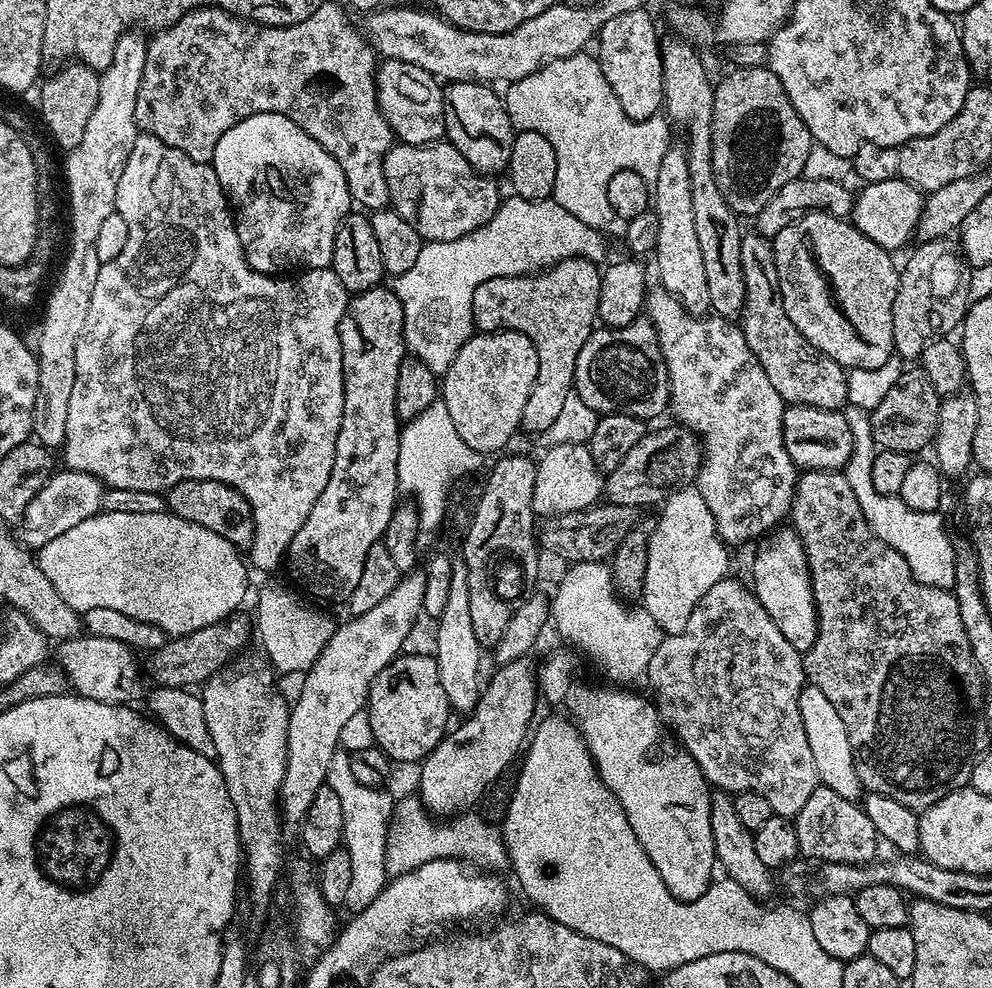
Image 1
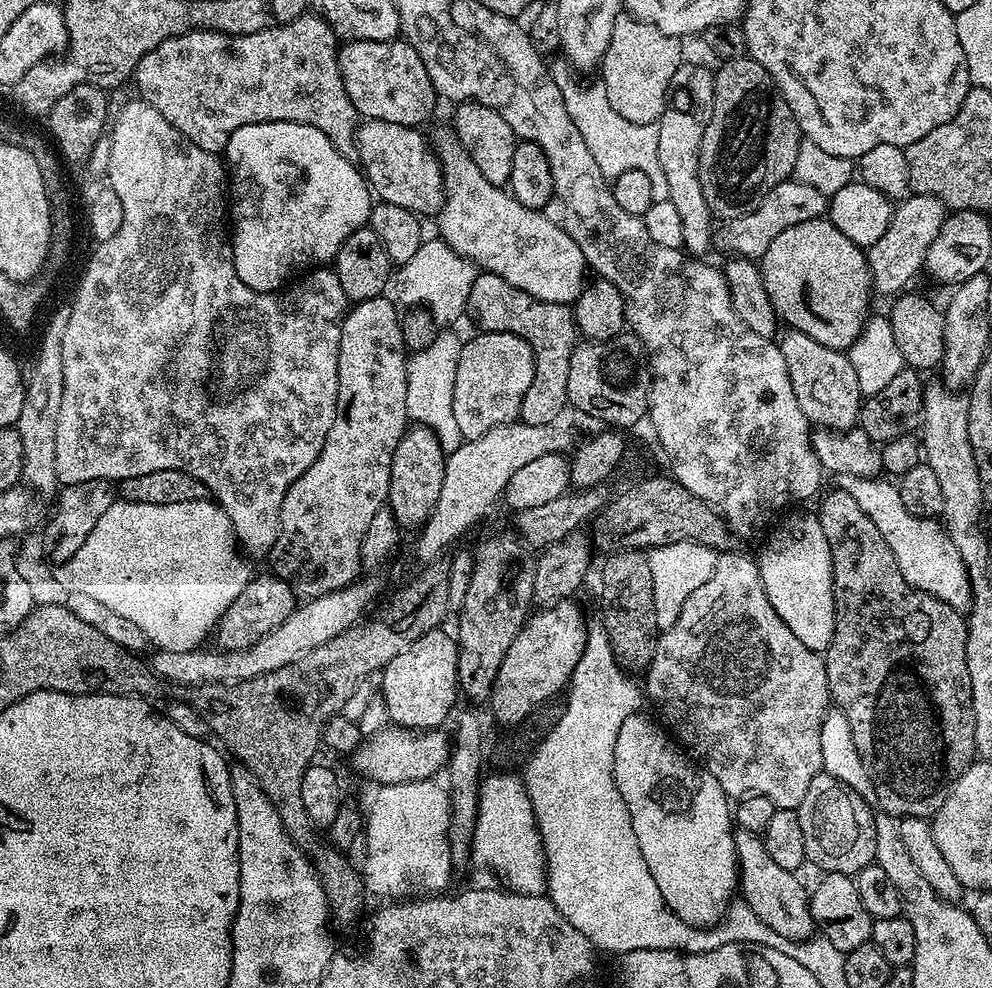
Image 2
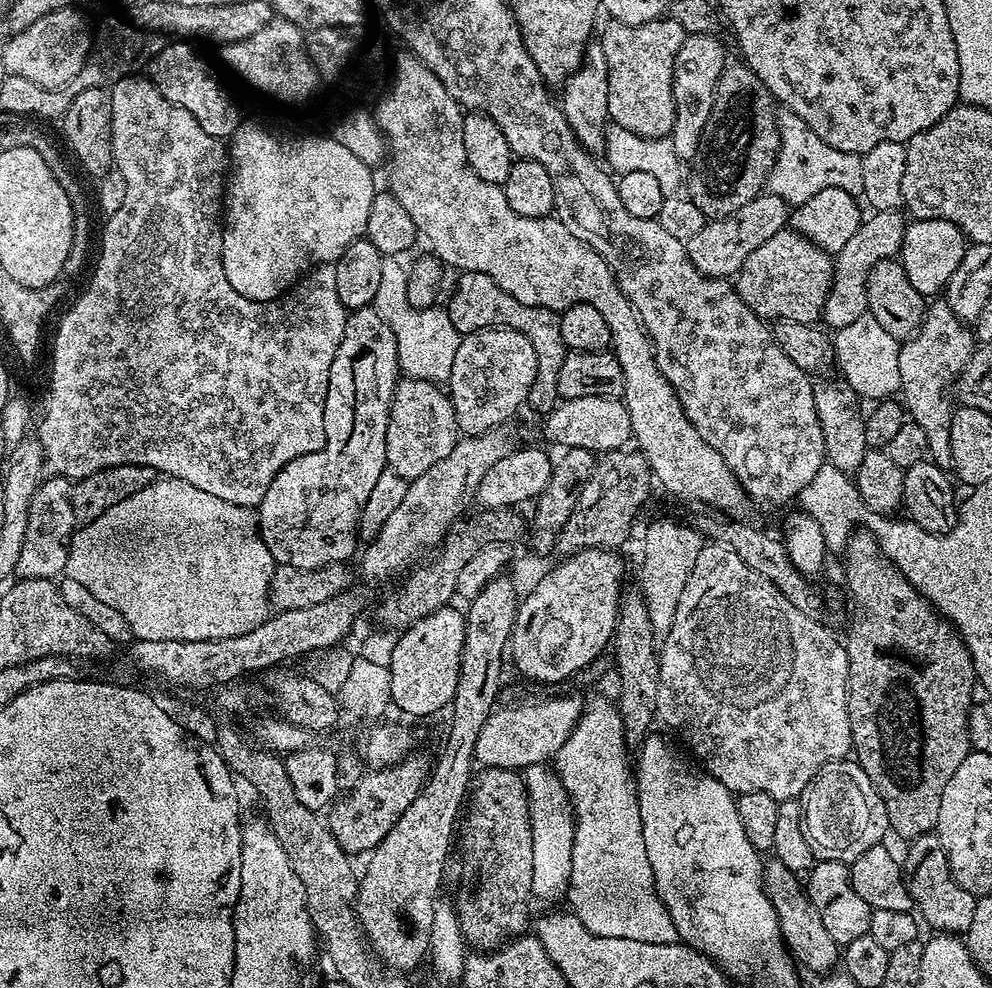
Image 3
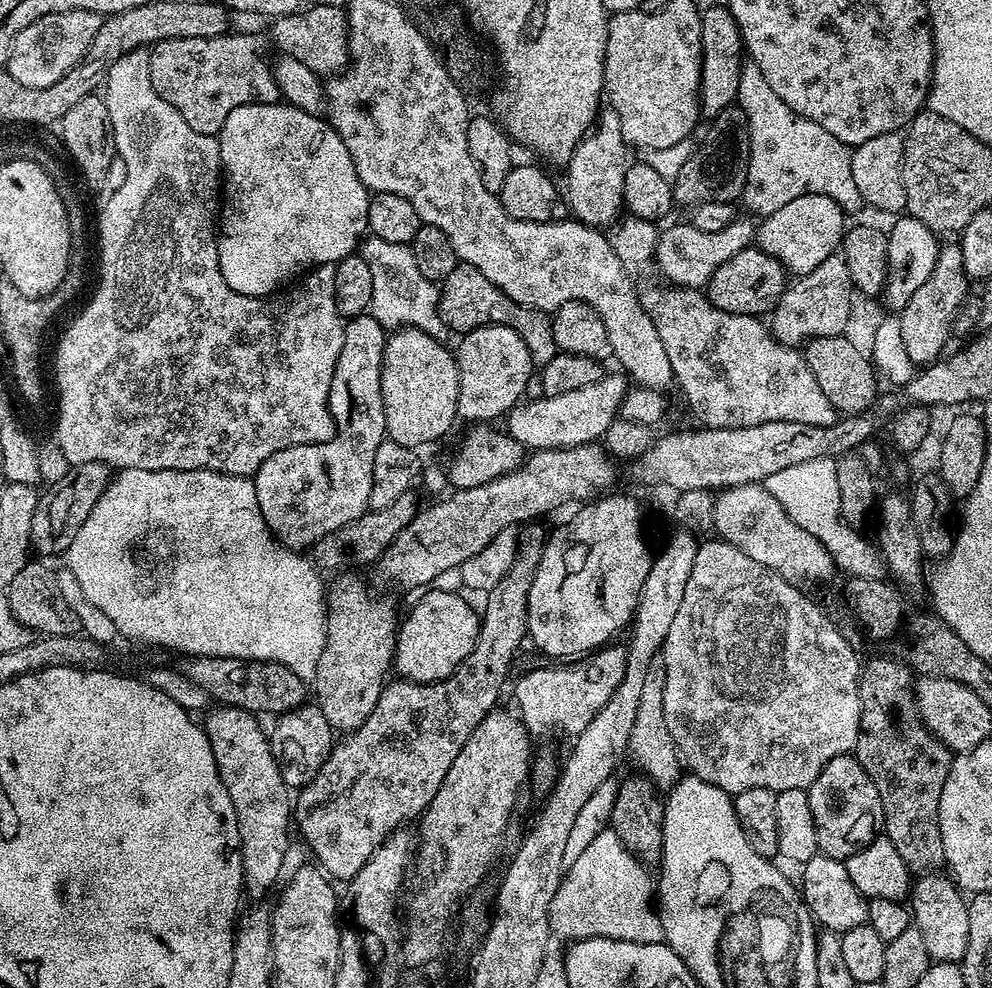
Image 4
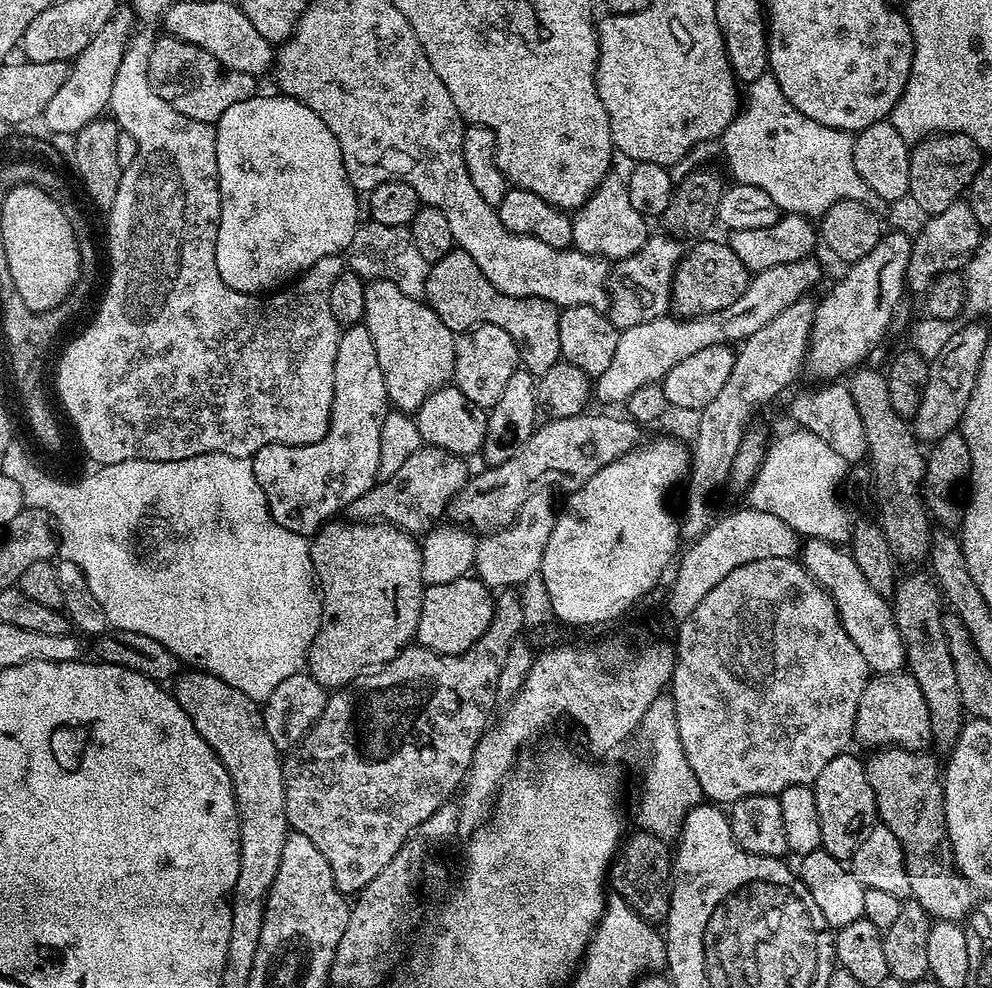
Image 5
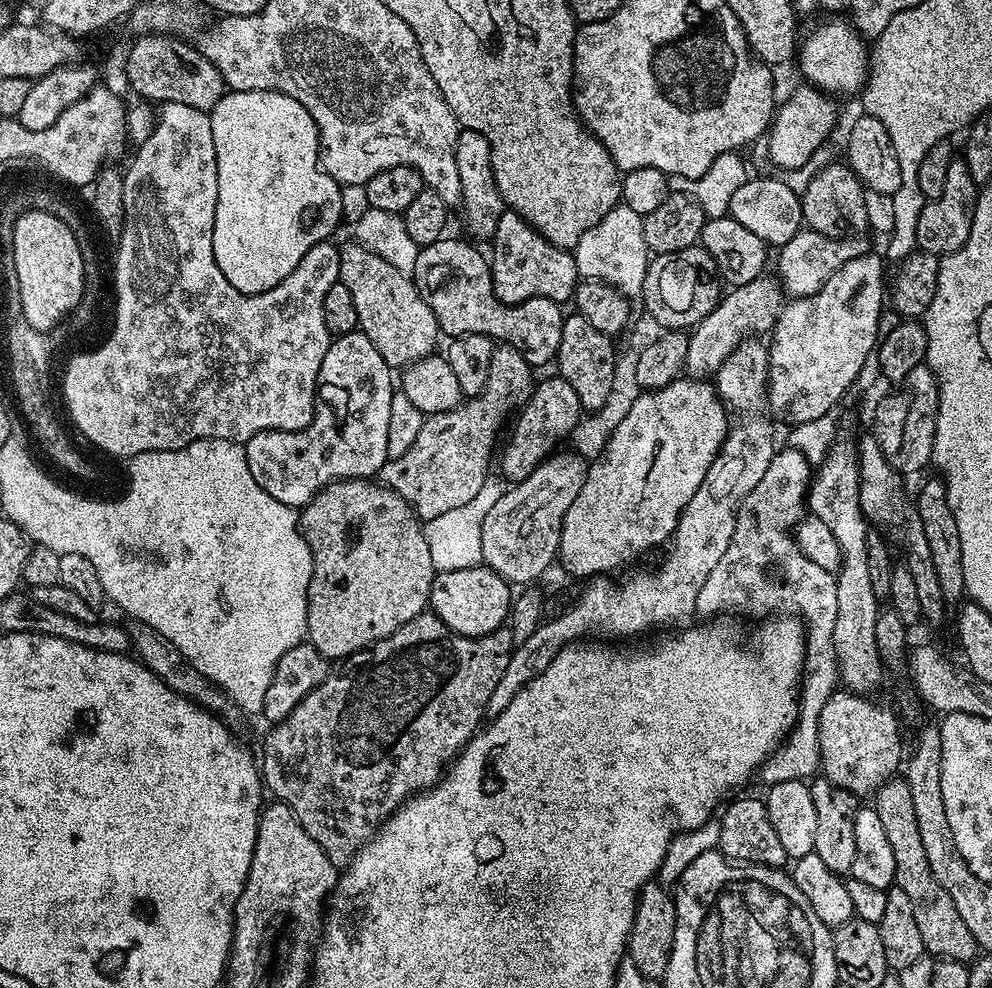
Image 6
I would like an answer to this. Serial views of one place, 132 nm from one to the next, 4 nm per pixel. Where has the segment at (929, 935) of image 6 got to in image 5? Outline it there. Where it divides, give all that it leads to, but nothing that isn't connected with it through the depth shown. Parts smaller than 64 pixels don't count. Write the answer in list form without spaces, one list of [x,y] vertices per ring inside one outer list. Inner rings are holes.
[[[885,746],[867,757],[864,769],[866,778],[870,778],[870,790],[876,795],[879,823],[885,824],[890,834],[898,838],[898,846],[902,846],[911,899],[917,900],[933,921],[964,922],[974,907],[974,888],[960,875],[952,859],[944,813],[942,764],[928,755],[932,754]]]

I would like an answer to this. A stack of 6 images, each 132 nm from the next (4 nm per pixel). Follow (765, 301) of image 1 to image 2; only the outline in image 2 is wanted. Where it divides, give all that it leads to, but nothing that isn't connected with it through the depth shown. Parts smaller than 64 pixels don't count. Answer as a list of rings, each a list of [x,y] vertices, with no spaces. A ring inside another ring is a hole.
[[[795,330],[785,331],[778,343],[782,358],[786,358],[786,370],[790,374],[790,386],[794,386],[794,398],[802,406],[809,425],[816,428],[832,428],[835,432],[846,432],[857,427],[860,418],[862,395],[857,371],[851,365],[847,351],[814,342],[806,334]]]

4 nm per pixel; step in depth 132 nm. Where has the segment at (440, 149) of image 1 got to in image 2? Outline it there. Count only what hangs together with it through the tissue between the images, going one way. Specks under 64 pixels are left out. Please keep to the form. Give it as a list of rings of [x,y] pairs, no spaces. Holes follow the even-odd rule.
[[[364,120],[356,129],[356,157],[369,188],[383,203],[403,206],[421,218],[435,217],[444,204],[440,158],[419,127]]]

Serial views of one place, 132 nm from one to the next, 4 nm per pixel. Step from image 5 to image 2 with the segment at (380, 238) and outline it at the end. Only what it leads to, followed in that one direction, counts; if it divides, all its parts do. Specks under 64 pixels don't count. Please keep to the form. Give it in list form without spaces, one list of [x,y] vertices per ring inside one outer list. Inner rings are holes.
[[[452,330],[437,331],[434,342],[422,350],[408,356],[408,381],[406,382],[406,414],[413,425],[428,428],[438,438],[442,450],[447,454],[453,452],[462,443],[458,422],[454,418],[454,374],[458,374],[461,337],[456,337]]]

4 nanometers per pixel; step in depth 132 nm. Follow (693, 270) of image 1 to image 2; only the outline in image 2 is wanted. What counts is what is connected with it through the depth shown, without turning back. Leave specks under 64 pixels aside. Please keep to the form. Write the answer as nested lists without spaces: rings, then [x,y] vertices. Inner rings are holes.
[[[685,63],[670,82],[668,105],[664,107],[664,112],[656,124],[658,163],[662,166],[662,174],[666,174],[666,186],[670,190],[668,200],[674,202],[682,221],[683,251],[692,258],[703,257],[705,255],[703,252],[714,244],[714,217],[710,206],[706,206],[706,198],[702,198],[698,162],[702,134],[706,134],[706,126],[714,110],[715,81],[716,77],[711,67],[695,68],[694,65]]]

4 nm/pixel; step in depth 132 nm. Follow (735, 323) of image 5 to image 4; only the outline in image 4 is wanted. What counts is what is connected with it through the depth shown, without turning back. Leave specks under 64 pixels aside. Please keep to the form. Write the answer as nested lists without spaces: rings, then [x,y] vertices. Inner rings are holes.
[[[604,374],[598,382],[590,382],[590,386],[581,386],[579,390],[557,396],[541,395],[540,400],[529,399],[517,404],[506,417],[507,435],[513,436],[526,450],[573,448],[599,441],[621,415],[624,397],[630,391],[629,381],[620,376]]]

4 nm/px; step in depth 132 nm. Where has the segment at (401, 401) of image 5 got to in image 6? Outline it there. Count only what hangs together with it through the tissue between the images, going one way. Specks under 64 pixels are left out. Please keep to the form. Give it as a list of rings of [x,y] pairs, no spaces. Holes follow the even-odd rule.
[[[355,242],[341,243],[339,250],[339,283],[344,284],[354,298],[359,331],[364,332],[370,342],[374,342],[374,350],[382,354],[388,367],[403,370],[433,355],[437,351],[436,339],[441,339],[442,333],[430,306],[426,306],[420,297],[412,277],[402,274],[402,270],[394,270],[390,262],[378,258],[378,254],[370,254],[370,250]]]

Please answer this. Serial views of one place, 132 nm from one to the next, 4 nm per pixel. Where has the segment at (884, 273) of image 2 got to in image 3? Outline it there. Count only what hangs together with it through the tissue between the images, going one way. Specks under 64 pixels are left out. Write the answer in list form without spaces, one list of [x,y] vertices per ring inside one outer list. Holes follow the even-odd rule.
[[[873,211],[872,217],[865,219],[858,230],[854,230],[850,242],[835,253],[832,265],[832,289],[824,303],[822,320],[829,329],[837,330],[848,326],[867,313],[866,282],[870,278],[870,270],[879,260],[891,260],[899,257],[900,247],[904,241],[906,216],[903,211]]]

